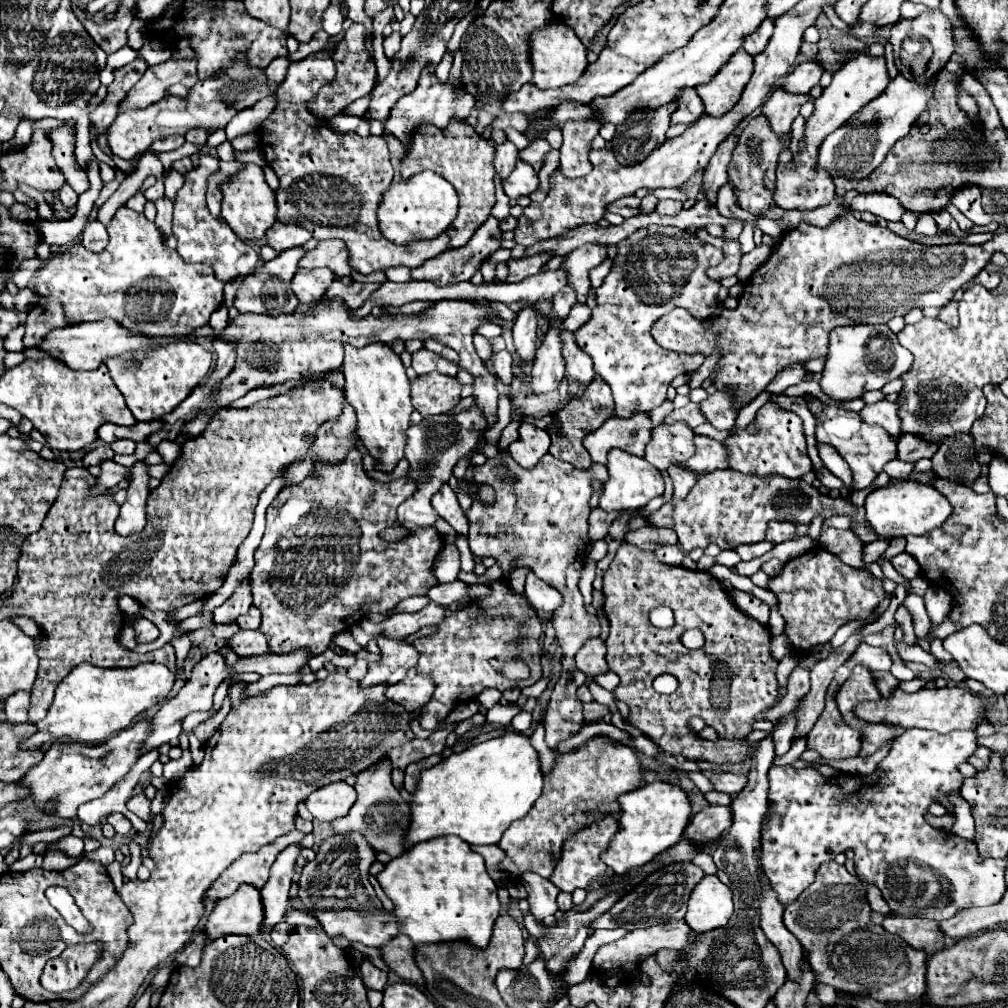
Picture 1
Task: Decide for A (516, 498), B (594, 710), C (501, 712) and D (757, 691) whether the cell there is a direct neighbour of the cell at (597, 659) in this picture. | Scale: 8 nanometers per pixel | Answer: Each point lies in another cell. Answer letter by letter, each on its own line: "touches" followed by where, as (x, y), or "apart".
A: touches (577, 652)
B: apart
C: apart
D: touches (605, 655)

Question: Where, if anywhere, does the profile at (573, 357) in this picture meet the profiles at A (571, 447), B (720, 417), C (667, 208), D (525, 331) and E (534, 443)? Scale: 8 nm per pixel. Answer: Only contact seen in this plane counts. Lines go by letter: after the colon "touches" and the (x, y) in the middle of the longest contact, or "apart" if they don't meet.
A: touches (584, 394)
B: apart
C: apart
D: apart
E: apart

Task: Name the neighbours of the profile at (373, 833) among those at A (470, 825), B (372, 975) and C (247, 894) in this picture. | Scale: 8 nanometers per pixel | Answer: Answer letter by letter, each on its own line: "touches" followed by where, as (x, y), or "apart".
A: touches (408, 824)
B: apart
C: apart

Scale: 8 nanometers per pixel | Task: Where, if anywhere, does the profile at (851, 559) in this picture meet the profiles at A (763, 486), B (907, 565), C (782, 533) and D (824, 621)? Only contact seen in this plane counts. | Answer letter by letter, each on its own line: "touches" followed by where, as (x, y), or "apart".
A: touches (857, 537)
B: apart
C: apart
D: touches (841, 559)

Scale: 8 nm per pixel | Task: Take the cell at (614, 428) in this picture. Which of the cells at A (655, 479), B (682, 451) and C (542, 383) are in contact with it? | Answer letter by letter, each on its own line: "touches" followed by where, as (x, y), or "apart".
A: touches (623, 450)
B: touches (650, 437)
C: apart

